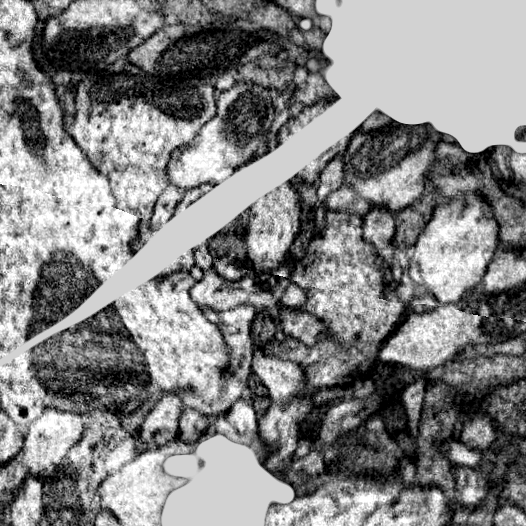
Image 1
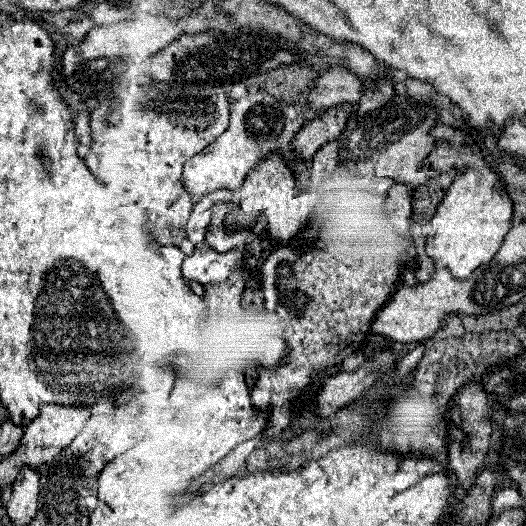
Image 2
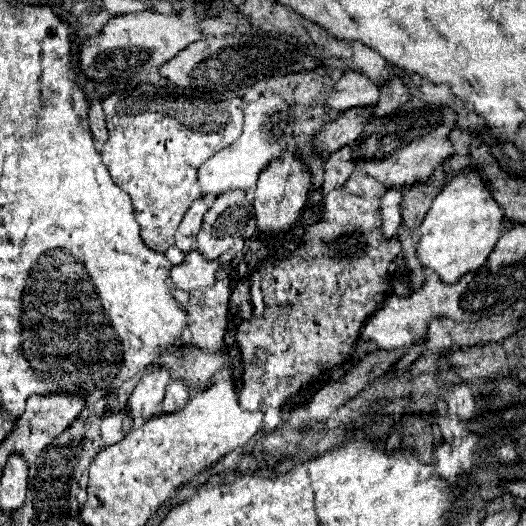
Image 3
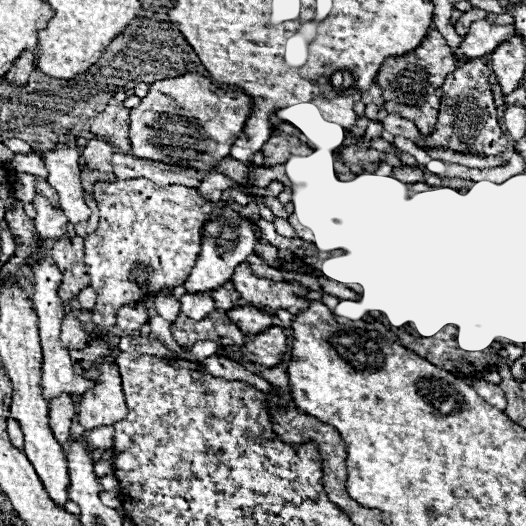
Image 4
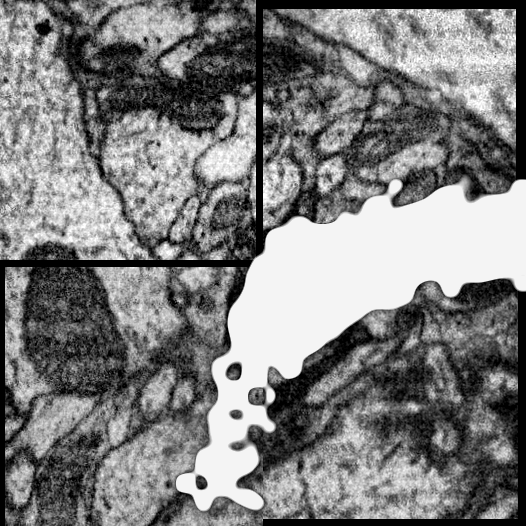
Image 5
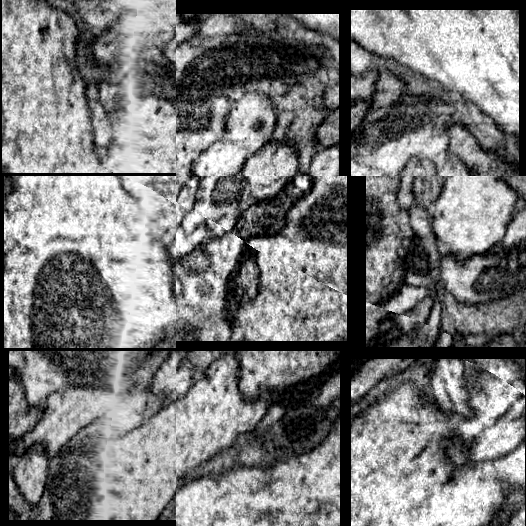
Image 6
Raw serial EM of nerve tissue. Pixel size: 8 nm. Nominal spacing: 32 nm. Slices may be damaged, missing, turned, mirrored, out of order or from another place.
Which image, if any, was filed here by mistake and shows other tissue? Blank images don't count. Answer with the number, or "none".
4

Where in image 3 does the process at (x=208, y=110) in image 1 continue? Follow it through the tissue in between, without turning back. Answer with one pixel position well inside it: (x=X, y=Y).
(x=159, y=137)

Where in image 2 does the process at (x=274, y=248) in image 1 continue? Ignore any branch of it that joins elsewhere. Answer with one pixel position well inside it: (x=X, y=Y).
(x=268, y=193)

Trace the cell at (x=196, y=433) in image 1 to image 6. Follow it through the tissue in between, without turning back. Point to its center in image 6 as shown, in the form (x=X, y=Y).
(x=180, y=382)

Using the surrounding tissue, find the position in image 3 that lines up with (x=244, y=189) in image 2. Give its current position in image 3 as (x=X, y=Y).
(x=256, y=195)

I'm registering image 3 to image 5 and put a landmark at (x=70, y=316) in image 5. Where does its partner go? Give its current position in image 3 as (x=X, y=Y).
(x=65, y=312)

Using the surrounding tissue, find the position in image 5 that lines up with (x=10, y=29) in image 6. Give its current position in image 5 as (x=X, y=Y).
(x=8, y=28)

